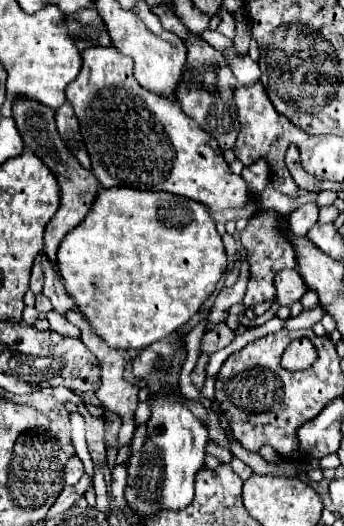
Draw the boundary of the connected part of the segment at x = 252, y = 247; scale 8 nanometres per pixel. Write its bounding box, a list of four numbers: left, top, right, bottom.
[240,212,296,306]

